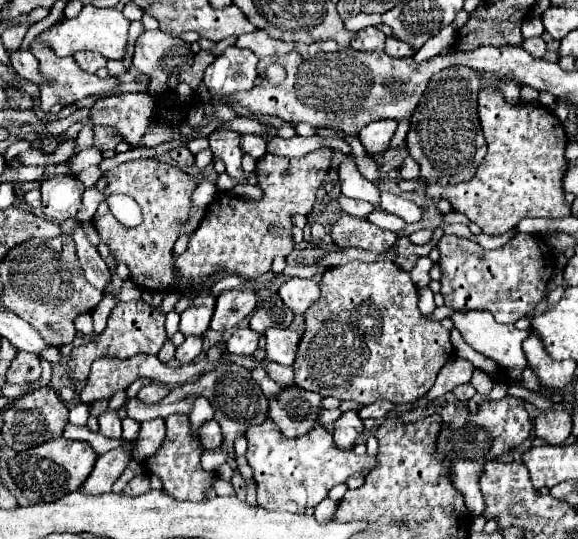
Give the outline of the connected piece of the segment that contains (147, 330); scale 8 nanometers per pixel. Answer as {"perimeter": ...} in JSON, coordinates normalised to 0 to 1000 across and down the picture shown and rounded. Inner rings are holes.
{"perimeter":[[[227,557],[227,560],[202,560],[185,609],[164,627],[164,635],[151,635],[140,638],[137,646],[130,646],[123,653],[123,668],[119,668],[119,698],[126,705],[147,705],[151,690],[161,675],[164,664],[171,660],[196,660],[196,664],[227,664],[240,653],[251,657],[272,657],[275,646],[282,642],[289,627],[285,616],[285,583],[279,583],[272,571],[265,571],[261,564],[254,564],[251,557]]]}

